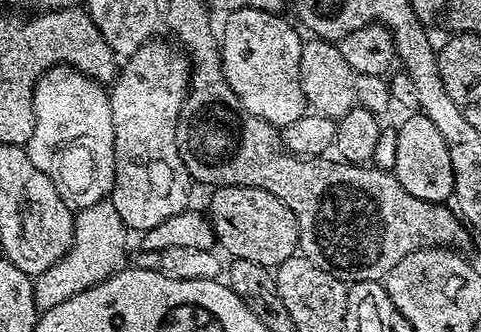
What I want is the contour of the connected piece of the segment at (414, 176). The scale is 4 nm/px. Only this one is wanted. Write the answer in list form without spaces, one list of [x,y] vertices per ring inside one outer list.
[[[414,114],[397,128],[397,162],[393,175],[413,194],[413,198],[425,198],[425,202],[441,204],[455,195],[455,175],[453,162],[449,162],[449,150],[445,138],[441,138],[437,126],[422,114]]]

